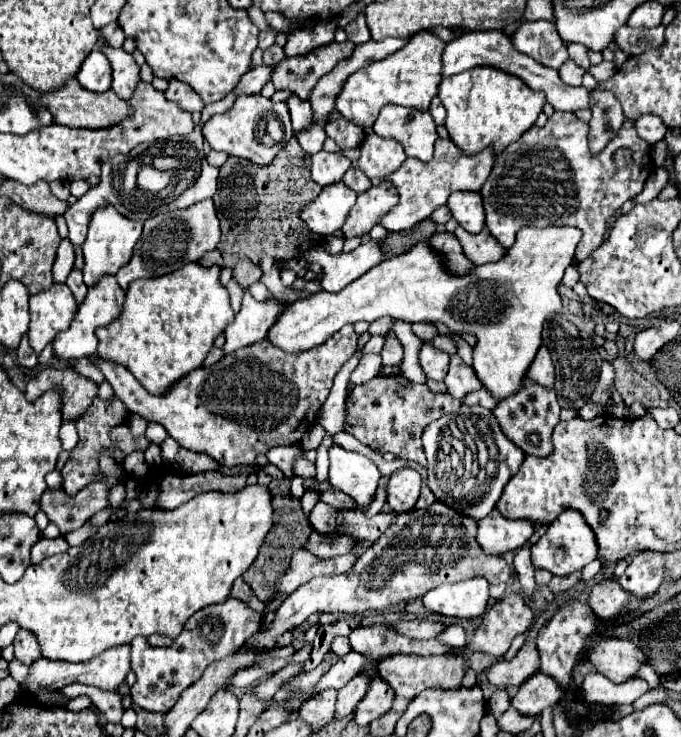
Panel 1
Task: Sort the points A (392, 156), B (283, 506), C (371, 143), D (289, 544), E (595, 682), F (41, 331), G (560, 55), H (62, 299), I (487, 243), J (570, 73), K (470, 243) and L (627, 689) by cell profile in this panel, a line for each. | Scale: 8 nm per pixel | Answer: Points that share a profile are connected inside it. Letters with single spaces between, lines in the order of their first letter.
A C
B D
E L
F H
G
I K
J

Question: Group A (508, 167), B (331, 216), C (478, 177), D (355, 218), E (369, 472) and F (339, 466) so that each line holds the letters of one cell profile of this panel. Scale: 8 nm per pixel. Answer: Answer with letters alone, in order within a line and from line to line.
A
B
C
D
E F

